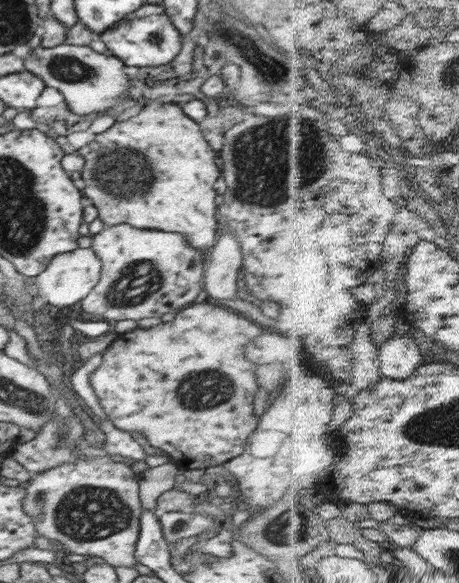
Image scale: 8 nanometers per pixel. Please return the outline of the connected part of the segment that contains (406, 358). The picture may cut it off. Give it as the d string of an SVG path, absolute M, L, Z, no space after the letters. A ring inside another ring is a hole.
M408 333L394 335L381 350L382 372L393 379L410 378L424 363L427 355L422 354L420 344Z

